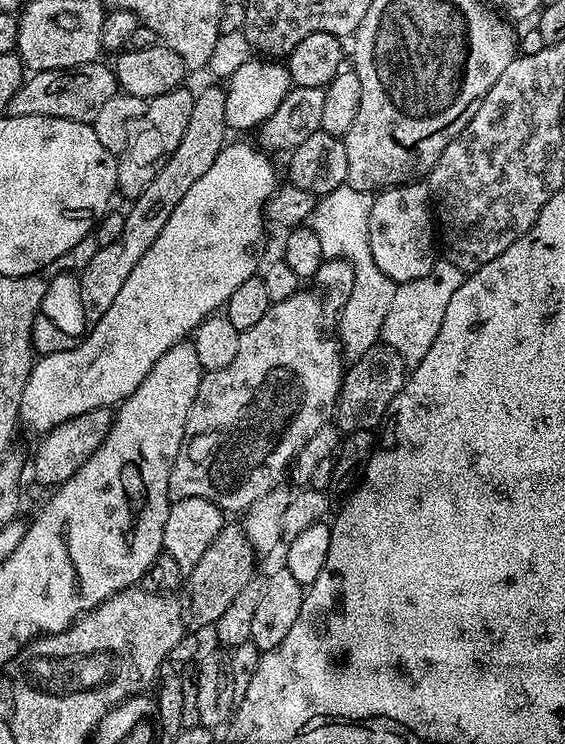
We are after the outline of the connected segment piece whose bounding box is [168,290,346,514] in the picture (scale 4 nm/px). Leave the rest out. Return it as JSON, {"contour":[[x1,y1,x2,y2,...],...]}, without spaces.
{"contour":[[301,290,290,294,290,298,277,304,272,303,266,310,266,314,255,326,250,326,250,330,240,334,238,354,234,354,230,366,222,366,222,370,204,372,201,375,198,394,194,394,194,402,190,406,190,414,186,418,184,441,178,450,178,458,170,470,168,490,175,499,206,498,217,504,225,513,237,512,240,514,249,508,255,500,262,498,281,483,280,475,283,472,285,475,291,469,296,455,302,450,302,446,306,446,306,442,310,442,310,438,314,438,314,434,318,434,318,430,322,430,322,426,333,419,336,402,340,399,340,387,344,381,346,361,339,343,333,337,331,340,330,337,324,336,323,330,320,329,320,320,324,319,325,315,320,305,320,297,315,291]]}

